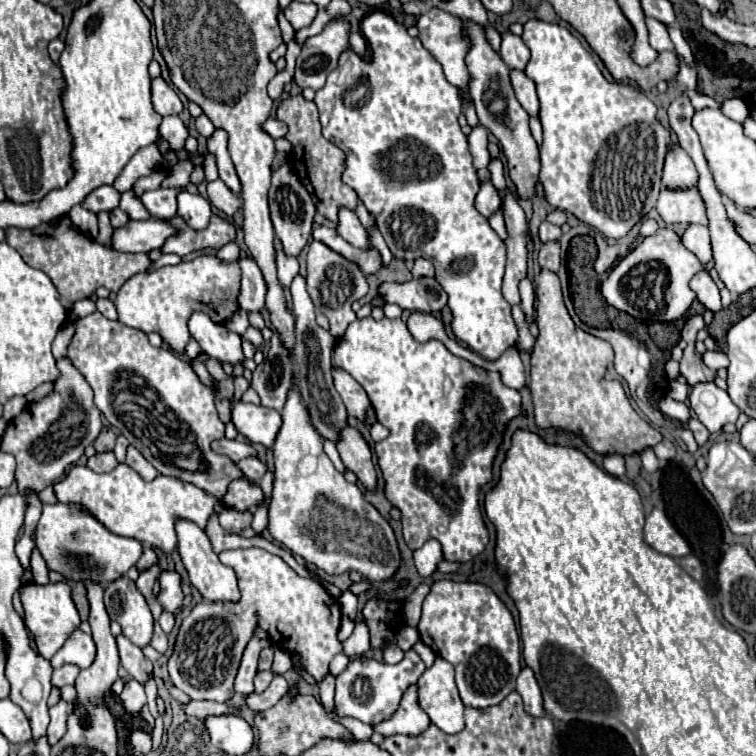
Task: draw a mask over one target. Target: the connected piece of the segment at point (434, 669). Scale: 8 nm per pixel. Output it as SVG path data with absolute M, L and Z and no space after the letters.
M440 656L418 680L418 704L446 734L458 734L464 728L464 704L454 684L454 668Z

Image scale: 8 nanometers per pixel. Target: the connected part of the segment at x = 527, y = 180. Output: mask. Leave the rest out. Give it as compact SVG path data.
M466 22L466 34L472 40L472 50L466 56L466 66L472 76L470 96L472 96L474 108L478 112L478 120L488 132L492 132L498 138L500 148L508 160L508 176L512 180L516 196L520 200L532 200L536 196L536 188L540 186L540 180L538 180L540 152L538 152L538 142L534 140L534 136L528 128L530 116L524 112L524 108L516 100L514 90L510 86L510 70L486 42L484 28L480 24Z

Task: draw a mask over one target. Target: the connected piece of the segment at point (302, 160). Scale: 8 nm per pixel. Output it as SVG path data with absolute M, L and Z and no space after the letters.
M302 94L294 96L294 98L290 96L290 98L280 102L280 106L276 110L276 118L288 124L286 138L294 146L294 152L290 156L292 166L296 168L296 172L302 174L302 184L308 188L310 196L314 198L318 212L324 214L328 220L336 222L336 212L338 212L340 206L354 210L358 196L350 186L346 186L342 182L342 174L344 174L344 168L346 168L346 156L336 144L332 144L330 140L326 140L322 136L322 126L320 126L320 120L318 120L316 104L304 100Z

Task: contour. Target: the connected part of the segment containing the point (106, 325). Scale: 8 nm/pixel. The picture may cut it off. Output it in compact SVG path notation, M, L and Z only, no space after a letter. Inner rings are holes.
M100 312L76 320L68 360L90 384L94 404L110 426L126 436L160 474L202 488L216 498L216 512L226 510L222 498L228 484L244 478L244 472L228 456L212 452L212 440L224 438L224 424L218 418L212 392L184 360L168 348L154 348L144 332L112 322Z

